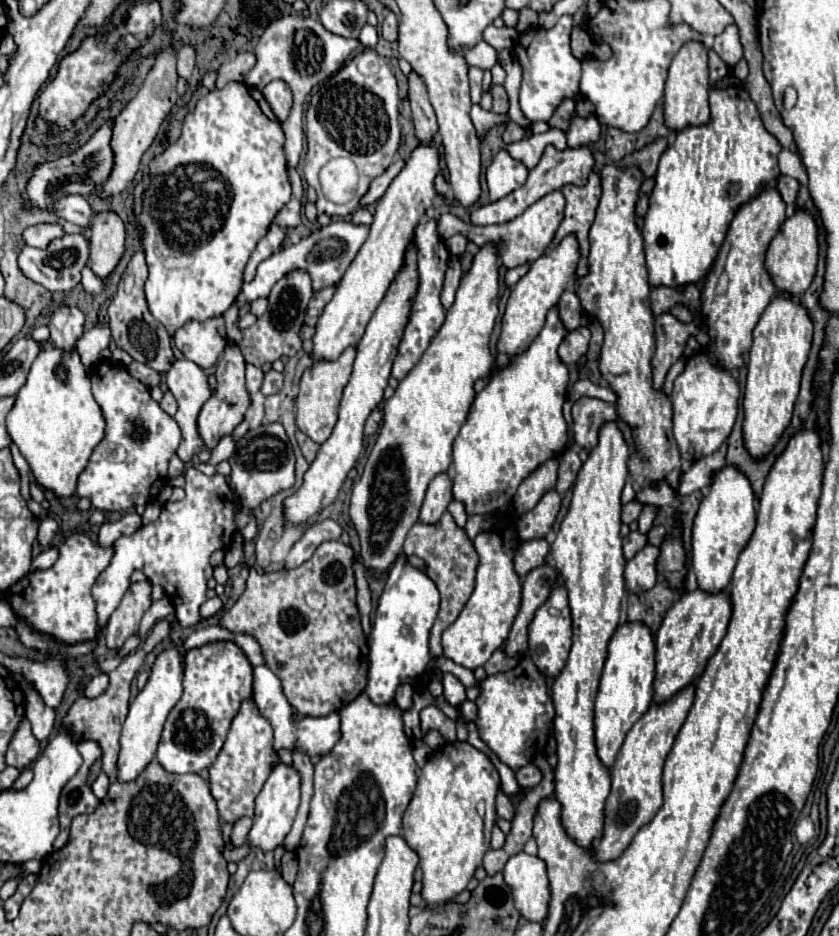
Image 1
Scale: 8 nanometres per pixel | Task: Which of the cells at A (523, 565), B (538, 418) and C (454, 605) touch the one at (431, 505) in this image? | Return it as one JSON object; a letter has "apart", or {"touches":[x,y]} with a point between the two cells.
{"A":"apart","B":{"touches":[452,487]},"C":{"touches":[435,522]}}

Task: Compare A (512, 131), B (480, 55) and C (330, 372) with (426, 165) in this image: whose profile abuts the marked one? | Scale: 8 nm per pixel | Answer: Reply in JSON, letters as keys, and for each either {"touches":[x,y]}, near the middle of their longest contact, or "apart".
{"A":"apart","B":"apart","C":{"touches":[336,357]}}

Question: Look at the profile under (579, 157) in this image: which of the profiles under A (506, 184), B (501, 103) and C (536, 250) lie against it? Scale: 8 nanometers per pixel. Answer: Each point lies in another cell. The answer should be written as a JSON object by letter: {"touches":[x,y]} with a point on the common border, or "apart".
{"A":{"touches":[513,190]},"B":"apart","C":{"touches":[518,215]}}

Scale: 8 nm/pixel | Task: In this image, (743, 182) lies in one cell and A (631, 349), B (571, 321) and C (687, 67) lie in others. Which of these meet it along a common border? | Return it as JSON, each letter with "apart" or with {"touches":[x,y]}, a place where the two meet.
{"A":{"touches":[644,259]},"B":"apart","C":{"touches":[709,109]}}

